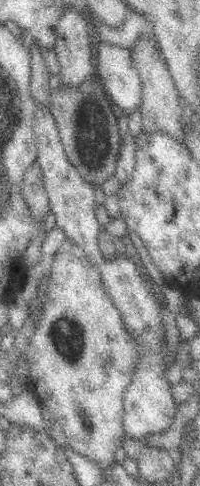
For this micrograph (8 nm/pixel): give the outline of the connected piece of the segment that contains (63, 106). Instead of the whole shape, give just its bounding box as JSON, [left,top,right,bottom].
[49,76,121,185]

